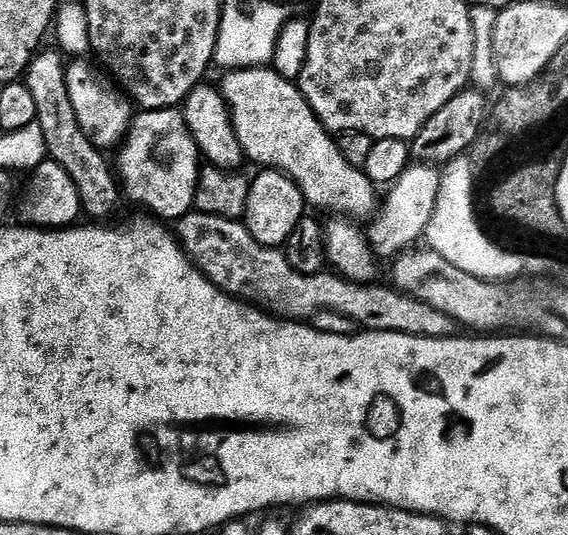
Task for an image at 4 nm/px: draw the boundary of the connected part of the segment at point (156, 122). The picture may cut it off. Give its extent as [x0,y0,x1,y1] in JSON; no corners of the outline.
[118,109,202,220]

